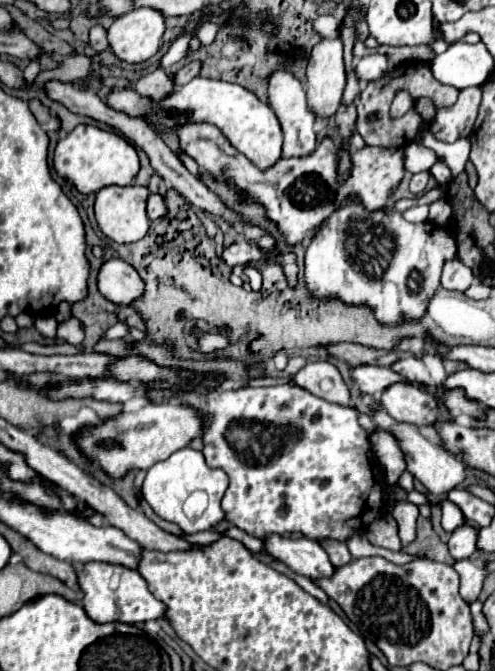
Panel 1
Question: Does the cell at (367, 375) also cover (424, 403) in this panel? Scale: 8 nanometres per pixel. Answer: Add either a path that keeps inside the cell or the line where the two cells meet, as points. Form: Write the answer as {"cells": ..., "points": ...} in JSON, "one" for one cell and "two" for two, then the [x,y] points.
{"cells":"two","points":[[382,393],[389,386],[398,383],[412,384],[421,388],[421,390],[431,391]]}

